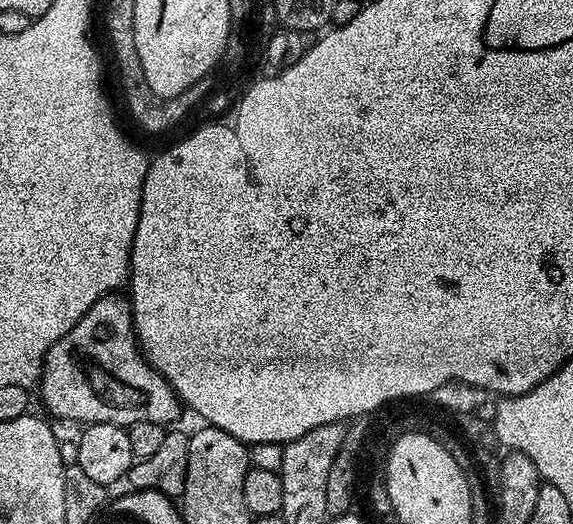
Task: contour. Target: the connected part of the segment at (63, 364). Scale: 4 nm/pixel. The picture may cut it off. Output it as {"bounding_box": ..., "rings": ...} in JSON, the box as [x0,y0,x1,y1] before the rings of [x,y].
{"bounding_box":[39,294,182,426],"rings":[[[109,294],[98,298],[98,302],[94,302],[94,306],[90,306],[90,310],[86,310],[86,314],[82,314],[80,321],[48,351],[44,359],[44,368],[40,371],[39,388],[40,400],[48,407],[49,414],[47,413],[47,415],[49,417],[57,416],[60,420],[73,420],[74,423],[80,424],[79,426],[90,424],[118,424],[127,426],[134,422],[158,422],[159,424],[168,426],[171,425],[171,420],[178,419],[180,412],[182,413],[182,405],[176,391],[168,385],[163,374],[148,363],[144,353],[140,351],[140,342],[136,338],[136,327],[134,326],[134,318],[132,317],[132,305],[125,297],[123,300],[120,294]]]}

